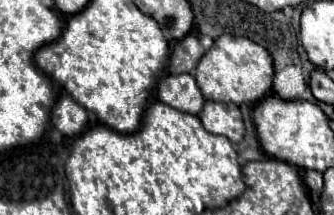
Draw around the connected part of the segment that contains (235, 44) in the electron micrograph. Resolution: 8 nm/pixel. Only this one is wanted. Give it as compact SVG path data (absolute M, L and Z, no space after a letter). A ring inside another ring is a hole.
M230 34L218 36L196 68L196 82L204 98L214 102L254 104L270 92L272 76L274 76L274 66L272 66L270 52L248 38L230 36Z

